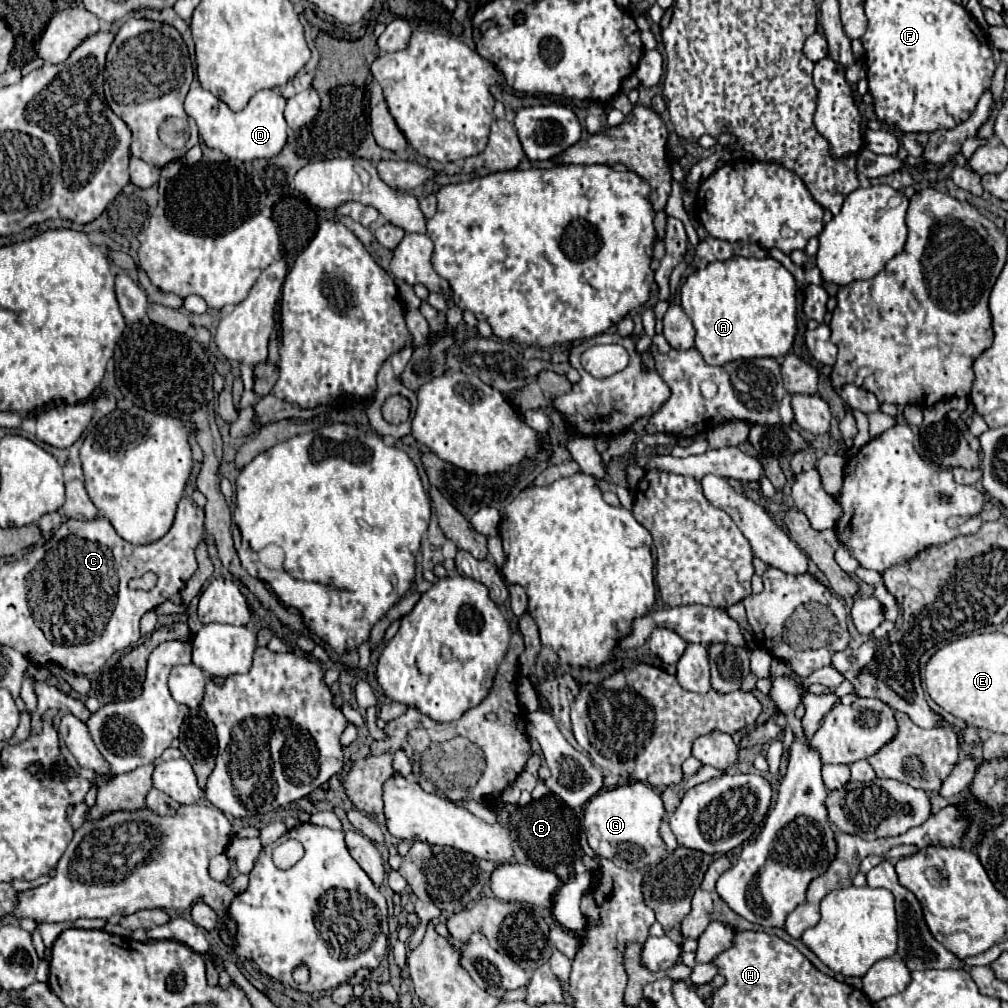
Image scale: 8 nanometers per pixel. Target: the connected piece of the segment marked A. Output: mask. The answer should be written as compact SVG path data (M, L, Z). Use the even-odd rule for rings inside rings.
M732 257L714 261L704 269L696 269L680 287L680 305L692 319L696 329L696 349L708 365L724 365L736 359L752 357L784 357L788 355L796 335L796 279L776 259L764 257Z

